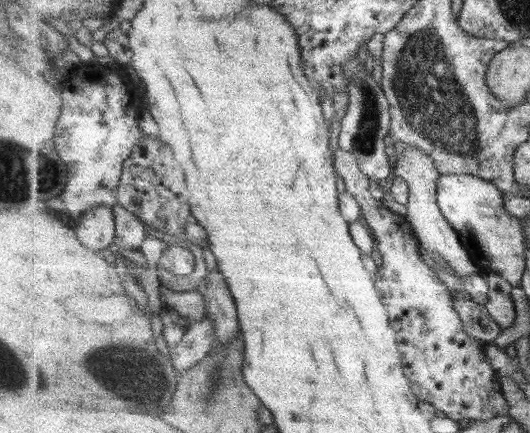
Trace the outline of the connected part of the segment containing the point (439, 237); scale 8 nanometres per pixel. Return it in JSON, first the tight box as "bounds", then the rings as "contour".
{"bounds":[393,145,483,281],"contour":[[[409,145],[400,155],[393,158],[393,167],[395,168],[394,176],[402,178],[409,185],[410,202],[407,205],[408,213],[405,217],[411,223],[416,237],[420,240],[421,248],[423,250],[434,250],[438,253],[455,272],[455,276],[460,277],[462,281],[466,276],[483,274],[469,247],[464,243],[464,239],[451,226],[438,206],[437,181],[440,180],[442,174],[438,170],[436,160],[428,155],[428,152]]]}

